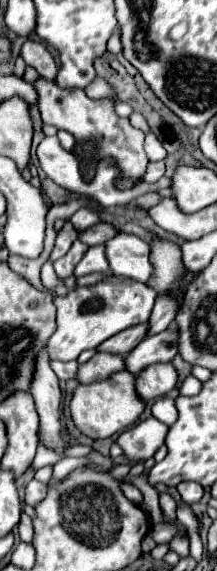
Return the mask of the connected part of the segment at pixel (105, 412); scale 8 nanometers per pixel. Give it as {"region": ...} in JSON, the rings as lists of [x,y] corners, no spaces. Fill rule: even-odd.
{"region":[[[116,372],[106,380],[92,382],[86,386],[84,384],[76,386],[72,392],[72,400],[70,400],[70,416],[76,424],[76,428],[84,436],[98,440],[98,438],[110,438],[110,436],[122,432],[124,428],[132,426],[144,410],[144,402],[138,398],[134,382],[136,382],[136,378],[132,374]]]}

